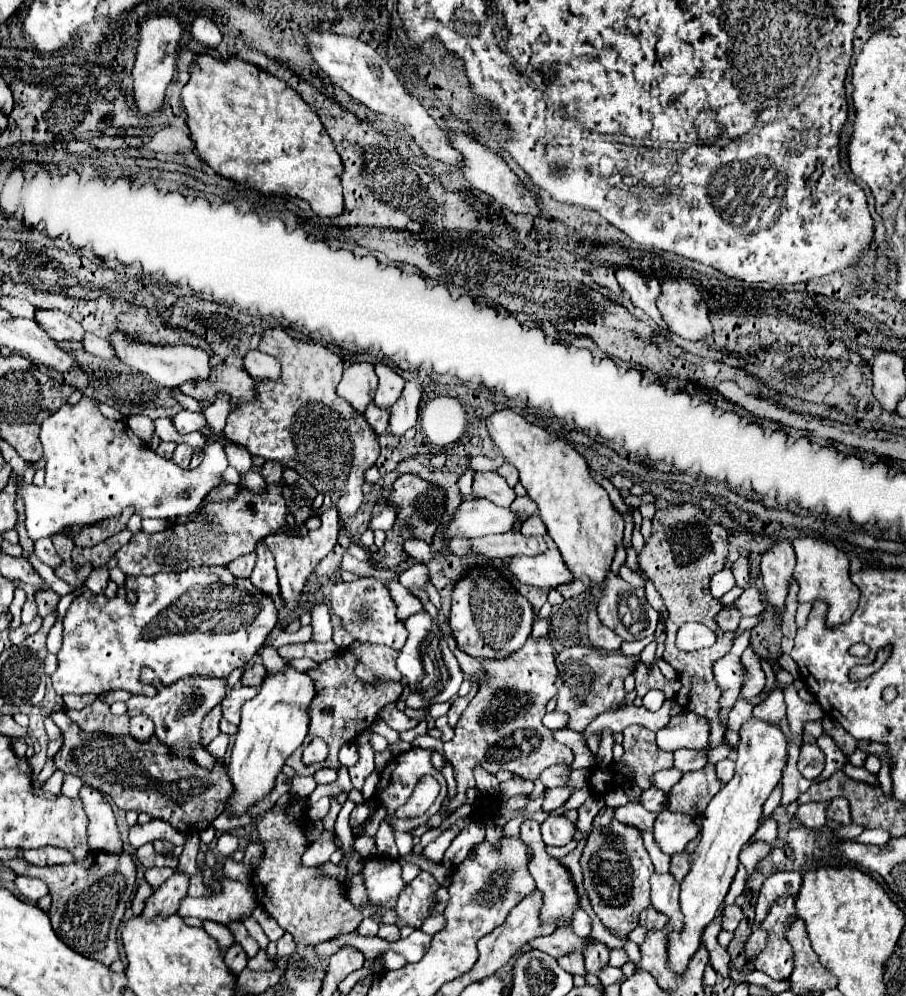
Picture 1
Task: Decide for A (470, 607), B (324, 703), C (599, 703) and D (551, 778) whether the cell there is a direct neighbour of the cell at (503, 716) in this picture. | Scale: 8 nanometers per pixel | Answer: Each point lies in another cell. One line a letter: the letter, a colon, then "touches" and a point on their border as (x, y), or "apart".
A: touches (508, 655)
B: apart
C: touches (557, 675)
D: touches (552, 765)

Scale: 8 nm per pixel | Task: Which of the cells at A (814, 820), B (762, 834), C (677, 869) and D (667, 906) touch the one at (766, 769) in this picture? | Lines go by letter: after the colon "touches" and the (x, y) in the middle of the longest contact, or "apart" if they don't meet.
A: apart
B: touches (755, 831)
C: touches (688, 871)
D: touches (680, 910)

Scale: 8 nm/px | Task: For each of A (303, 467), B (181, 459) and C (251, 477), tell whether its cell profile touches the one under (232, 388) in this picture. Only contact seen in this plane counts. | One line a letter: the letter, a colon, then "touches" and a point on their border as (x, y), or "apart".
A: touches (248, 401)
B: apart
C: apart

